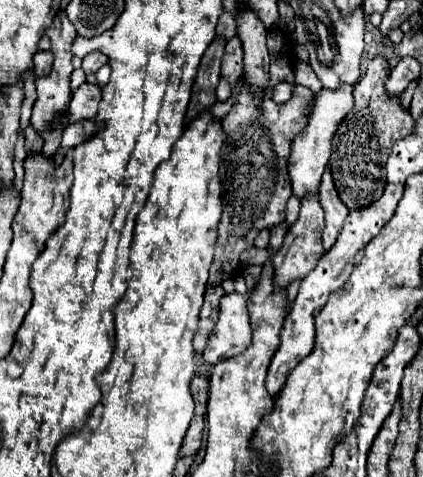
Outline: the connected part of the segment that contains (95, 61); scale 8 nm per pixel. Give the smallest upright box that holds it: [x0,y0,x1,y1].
[81,51,107,75]

